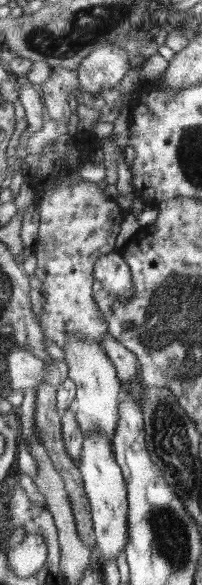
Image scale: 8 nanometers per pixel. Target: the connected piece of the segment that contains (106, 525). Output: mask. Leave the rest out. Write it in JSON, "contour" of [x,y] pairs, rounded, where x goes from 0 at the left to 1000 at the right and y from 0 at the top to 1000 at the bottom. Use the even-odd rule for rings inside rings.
{"contour":[[[450,740],[416,749],[386,803],[411,821],[411,836],[446,858],[475,933],[505,947],[505,961],[569,957],[629,923],[629,834],[589,798],[530,744]]]}

